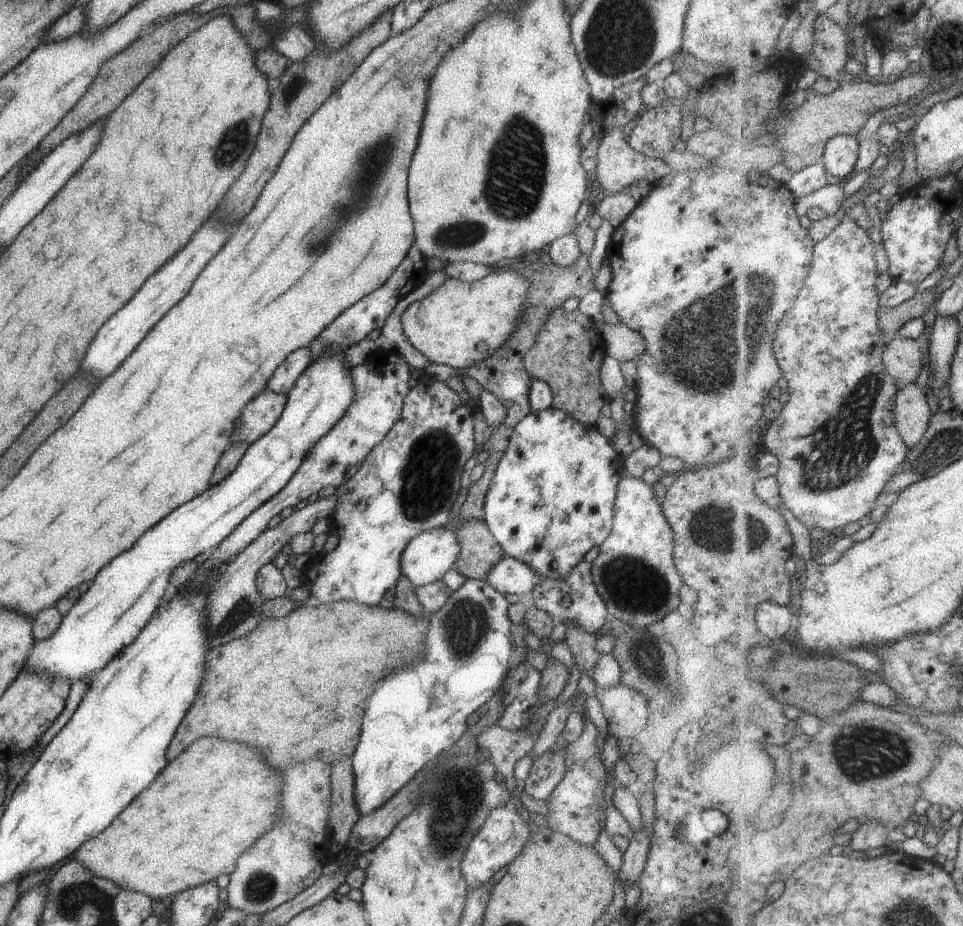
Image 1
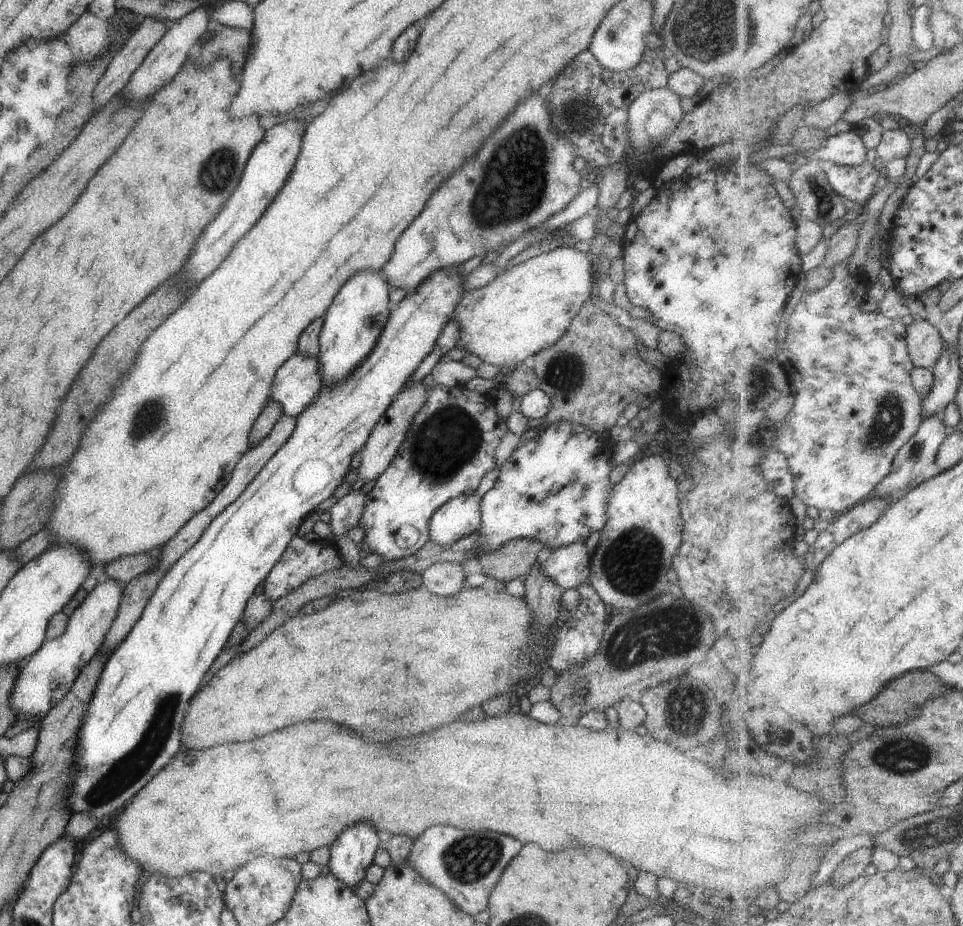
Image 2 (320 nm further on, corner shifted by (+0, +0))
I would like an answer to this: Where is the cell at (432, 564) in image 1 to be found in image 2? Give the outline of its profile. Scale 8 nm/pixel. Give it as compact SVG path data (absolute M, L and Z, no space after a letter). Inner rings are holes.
M475 492L454 496L430 516L428 538L435 548L451 544L479 528L480 500Z

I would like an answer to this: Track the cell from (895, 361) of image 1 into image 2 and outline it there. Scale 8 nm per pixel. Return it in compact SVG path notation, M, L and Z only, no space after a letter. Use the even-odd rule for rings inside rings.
M915 318L913 320L908 326L907 342L915 367L933 370L945 351L939 330L927 319Z

